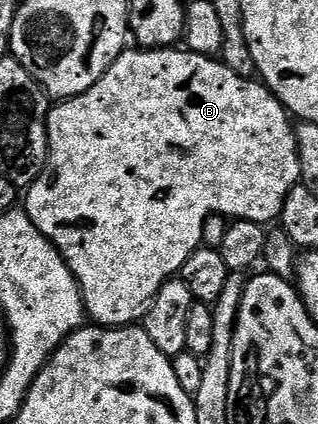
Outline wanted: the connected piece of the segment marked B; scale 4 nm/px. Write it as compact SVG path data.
M131 48L124 49L123 53L120 54L119 59L108 68L105 73L101 76L101 80L97 80L97 84L93 84L93 88L89 88L84 94L79 94L75 98L68 98L60 101L51 110L51 115L46 115L45 121L47 123L47 160L43 164L43 169L40 170L38 176L30 186L26 187L25 194L27 194L27 203L25 203L25 209L27 214L33 220L33 224L39 231L48 238L54 246L59 250L59 255L65 260L65 264L70 268L73 276L77 280L79 285L79 291L83 293L83 309L86 317L90 319L92 323L100 326L130 326L132 324L142 323L143 318L147 314L147 309L151 306L151 301L157 296L159 289L163 287L166 282L174 279L176 275L182 271L185 260L189 260L189 256L194 250L200 249L202 240L202 226L205 224L205 220L211 214L219 214L226 220L238 220L244 218L250 222L257 222L260 224L268 224L280 217L283 212L283 204L287 199L287 193L291 191L295 185L300 181L301 171L299 169L299 153L297 134L293 129L291 130L292 119L289 117L289 112L282 104L280 104L278 98L263 85L262 81L254 80L250 82L247 78L242 78L235 69L232 68L226 61L215 62L214 57L206 54L194 54L191 50L186 48Z

